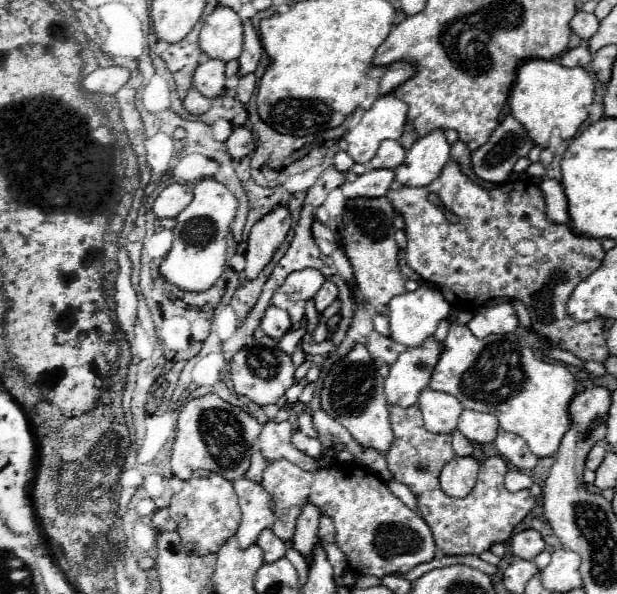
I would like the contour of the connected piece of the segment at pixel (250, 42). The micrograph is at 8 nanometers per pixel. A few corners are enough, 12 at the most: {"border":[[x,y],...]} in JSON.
{"border":[[247,19],[237,77],[257,69],[263,47]]}

